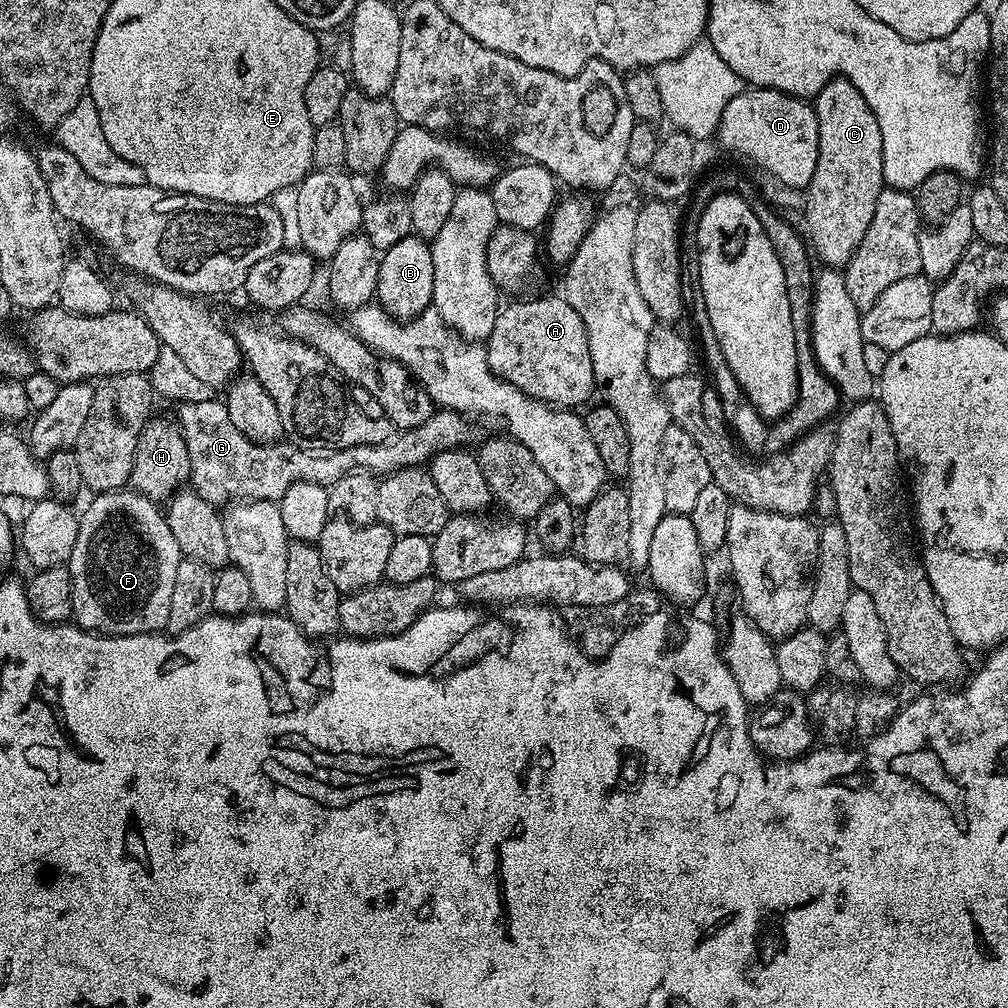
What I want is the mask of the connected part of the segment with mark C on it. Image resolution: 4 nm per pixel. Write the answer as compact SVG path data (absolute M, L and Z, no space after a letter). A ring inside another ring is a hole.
M845 76L826 82L814 97L814 107L818 118L818 166L814 166L814 178L807 186L808 197L804 200L804 220L808 223L806 236L818 260L820 255L824 263L821 265L844 266L854 250L858 250L858 242L862 242L866 226L870 226L870 218L874 218L874 206L878 206L880 193L886 187L882 170L882 130L878 130L878 118L874 110L870 110L866 98L862 98L858 86Z

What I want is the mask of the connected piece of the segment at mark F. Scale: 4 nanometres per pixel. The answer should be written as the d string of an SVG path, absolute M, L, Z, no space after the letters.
M109 490L91 498L93 500L89 502L88 509L80 516L78 542L74 542L74 550L66 565L72 579L72 614L75 623L86 632L98 632L102 636L156 634L167 629L174 578L178 574L178 562L182 559L167 515L157 501L135 490Z

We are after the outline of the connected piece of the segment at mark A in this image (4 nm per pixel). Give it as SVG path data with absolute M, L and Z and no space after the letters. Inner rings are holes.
M563 295L540 296L537 300L520 300L517 304L505 303L496 314L494 330L490 330L486 341L486 351L490 370L494 375L518 386L518 390L522 390L527 396L542 400L549 406L572 410L580 406L576 404L587 405L592 392L594 396L596 379L594 378L594 366L590 362L586 326L578 310L574 310L574 306L570 306Z

